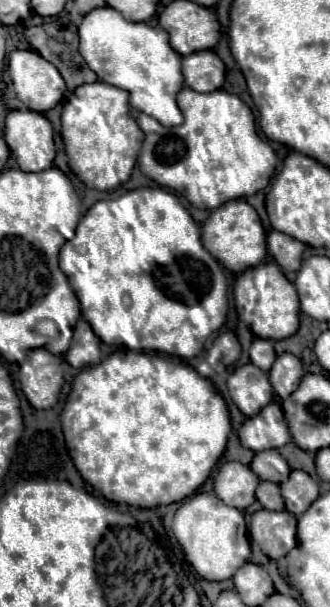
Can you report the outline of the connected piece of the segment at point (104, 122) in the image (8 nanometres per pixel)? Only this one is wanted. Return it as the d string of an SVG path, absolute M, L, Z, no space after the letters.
M105 82L83 84L63 104L61 124L69 168L87 188L115 190L129 180L143 144L143 132L131 114L127 92Z

